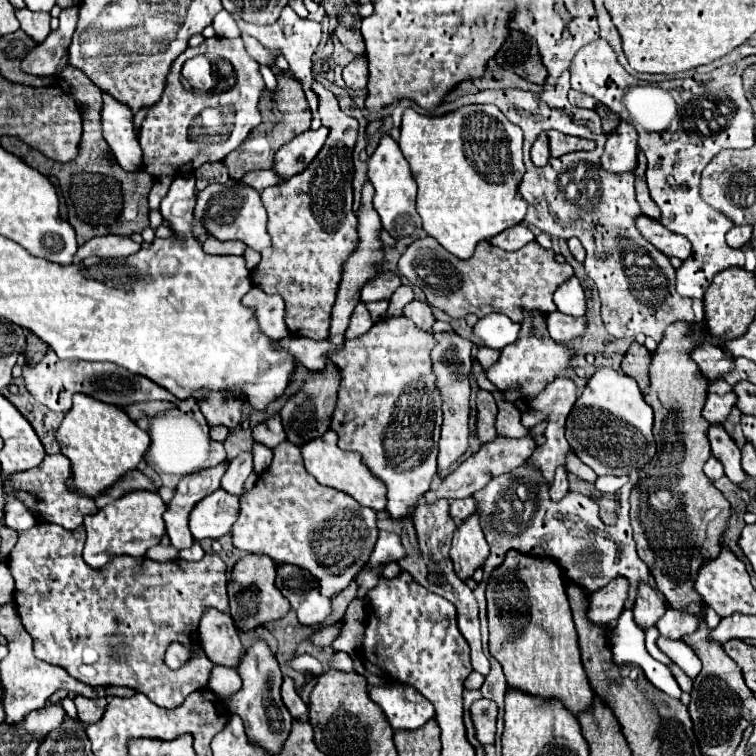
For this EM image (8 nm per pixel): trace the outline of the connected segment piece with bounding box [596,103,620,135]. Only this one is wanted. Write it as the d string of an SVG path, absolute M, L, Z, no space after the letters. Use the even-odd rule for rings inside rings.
M602 103L596 105L596 113L602 117L602 129L606 131L606 135L610 135L618 125L620 125L620 117L614 115L608 107L604 107Z

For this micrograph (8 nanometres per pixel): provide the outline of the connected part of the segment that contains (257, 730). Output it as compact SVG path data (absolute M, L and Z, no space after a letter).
M256 639L244 651L236 671L242 677L242 689L226 699L226 707L230 713L236 713L242 717L246 735L250 737L252 743L258 743L258 745L266 747L272 755L276 755L282 749L282 743L286 741L286 737L290 733L290 723L292 723L292 715L280 697L280 687L282 687L282 679L284 679L280 663L278 663L276 655L272 653L270 645L264 639Z

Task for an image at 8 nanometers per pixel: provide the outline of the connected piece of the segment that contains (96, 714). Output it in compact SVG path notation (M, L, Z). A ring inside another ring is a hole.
M74 697L74 703L76 703L76 709L78 709L78 719L84 721L84 723L94 723L98 721L102 715L104 715L104 709L108 705L106 697L94 697L94 699L88 699L88 697Z

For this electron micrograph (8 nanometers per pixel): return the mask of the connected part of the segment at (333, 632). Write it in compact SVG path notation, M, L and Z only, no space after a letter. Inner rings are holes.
M336 621L332 627L324 627L318 633L314 633L310 637L310 641L316 645L322 645L322 647L328 647L338 637L338 631L340 631L340 621Z

